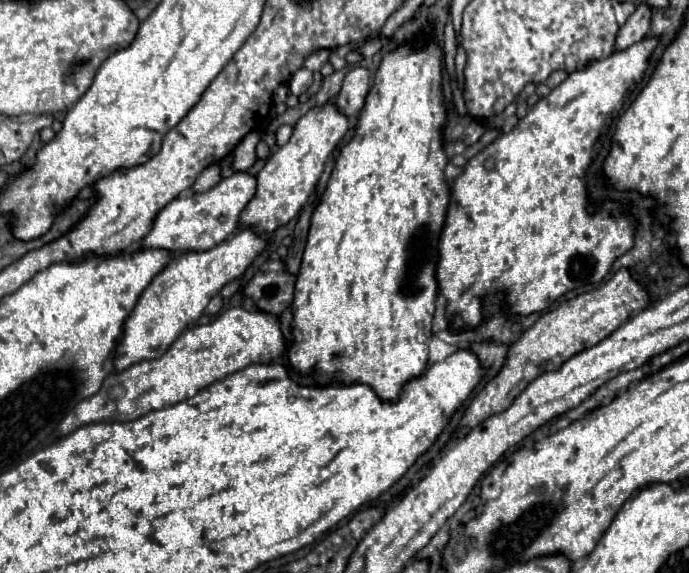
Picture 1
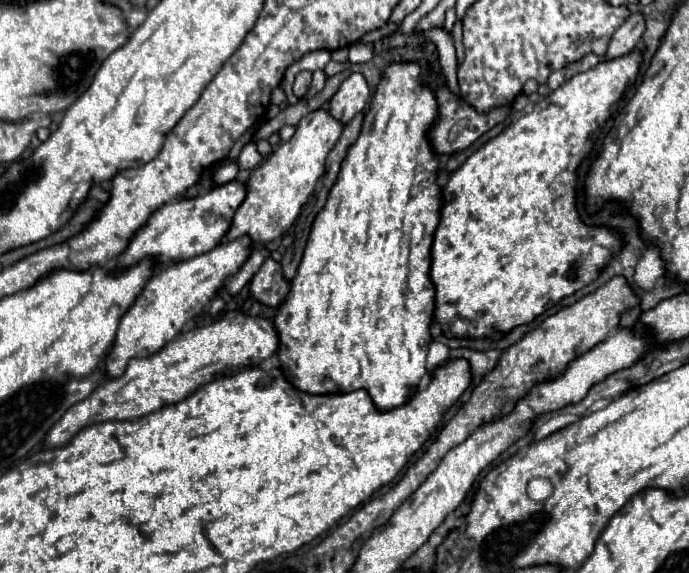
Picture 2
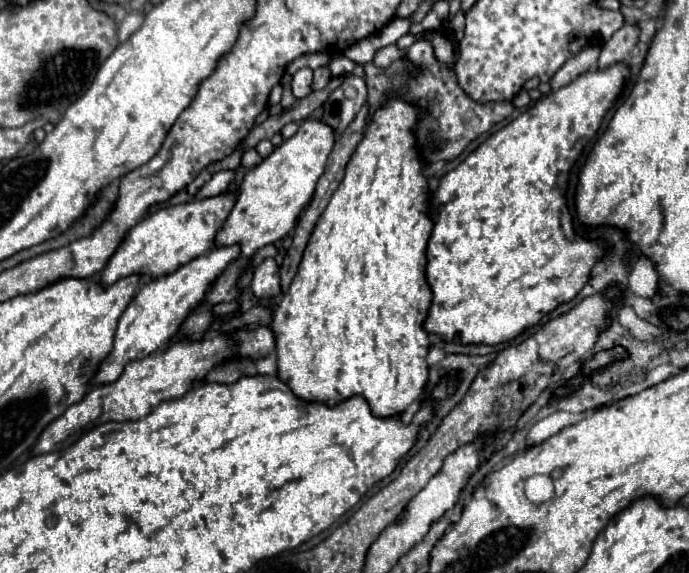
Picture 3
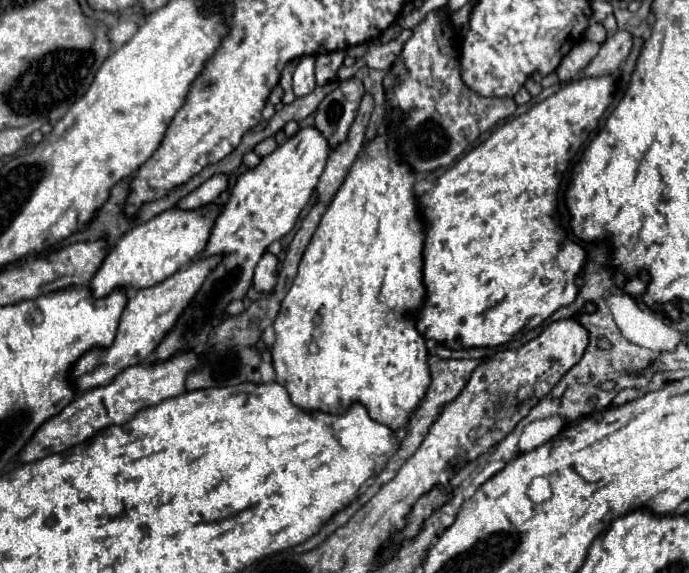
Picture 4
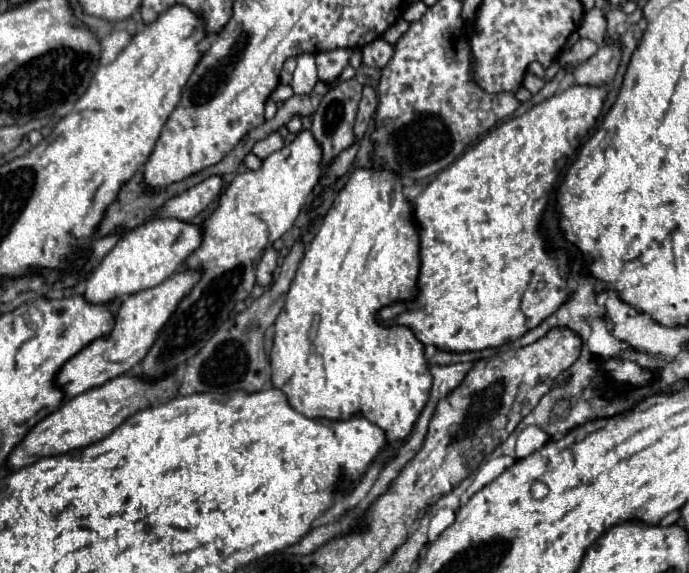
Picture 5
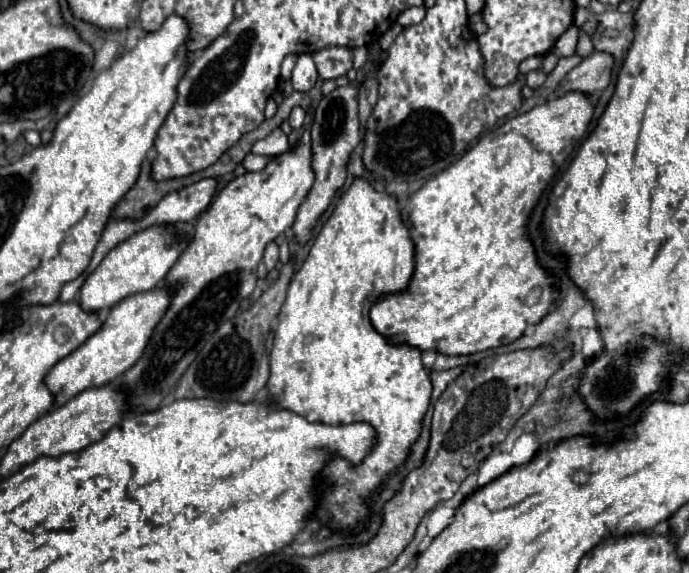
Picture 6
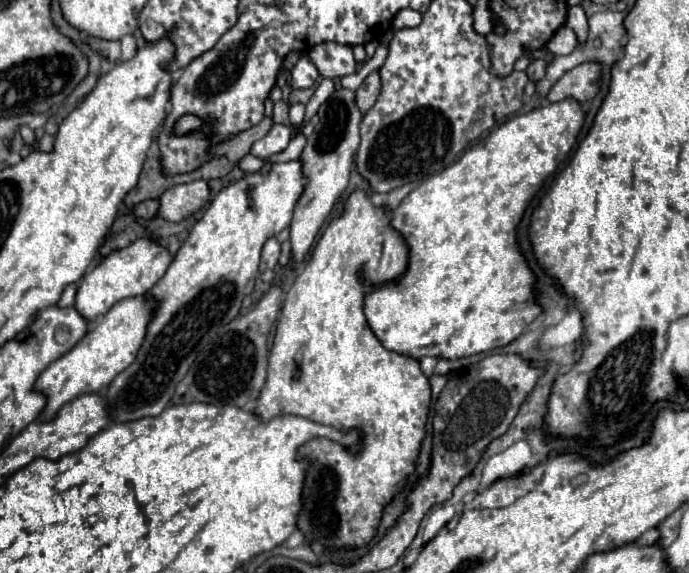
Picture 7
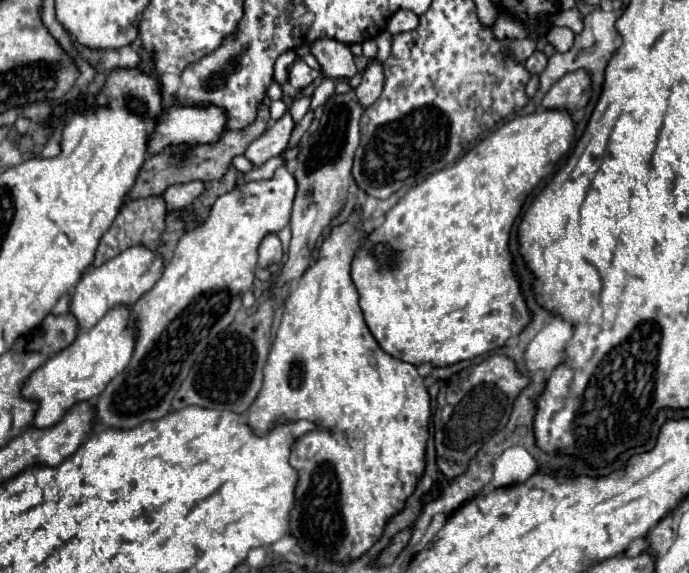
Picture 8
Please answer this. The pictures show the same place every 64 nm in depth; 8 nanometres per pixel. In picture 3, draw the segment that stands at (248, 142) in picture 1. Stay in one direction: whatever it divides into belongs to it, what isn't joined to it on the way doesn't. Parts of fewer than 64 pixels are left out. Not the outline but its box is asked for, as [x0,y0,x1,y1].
[242,148,262,168]

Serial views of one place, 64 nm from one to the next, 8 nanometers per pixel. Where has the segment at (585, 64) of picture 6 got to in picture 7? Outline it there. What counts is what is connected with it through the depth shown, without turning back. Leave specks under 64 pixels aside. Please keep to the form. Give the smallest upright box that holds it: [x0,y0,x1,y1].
[548,60,602,102]

